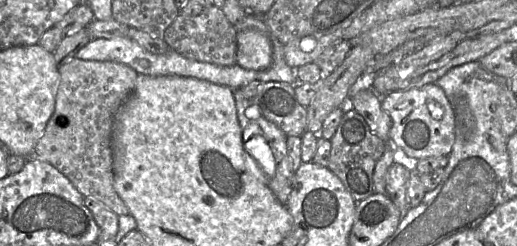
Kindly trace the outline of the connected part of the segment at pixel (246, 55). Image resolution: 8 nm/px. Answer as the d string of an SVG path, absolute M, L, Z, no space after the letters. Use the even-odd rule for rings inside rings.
M258 30L237 32L236 63L250 70L265 70L272 63L272 43Z

